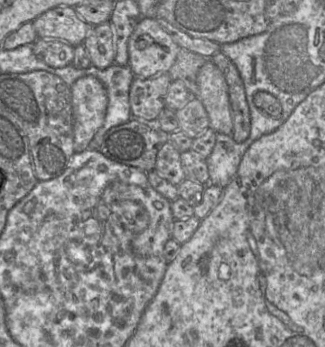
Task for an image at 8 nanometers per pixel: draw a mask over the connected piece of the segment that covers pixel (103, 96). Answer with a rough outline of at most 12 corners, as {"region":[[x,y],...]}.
{"region":[[94,76],[71,86],[74,149],[103,126],[108,95]]}

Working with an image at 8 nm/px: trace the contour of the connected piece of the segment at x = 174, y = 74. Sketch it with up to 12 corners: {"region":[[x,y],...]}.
{"region":[[181,48],[168,74],[198,97],[205,56]]}

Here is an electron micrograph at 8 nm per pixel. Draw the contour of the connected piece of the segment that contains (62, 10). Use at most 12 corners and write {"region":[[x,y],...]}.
{"region":[[70,6],[31,23],[38,39],[83,44],[93,27]]}

